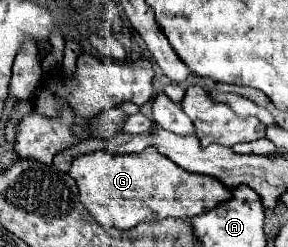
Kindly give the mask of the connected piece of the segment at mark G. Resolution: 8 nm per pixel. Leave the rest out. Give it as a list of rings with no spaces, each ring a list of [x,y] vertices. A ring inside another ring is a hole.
[[[154,147],[142,153],[114,155],[94,151],[72,161],[70,177],[76,179],[80,201],[88,213],[102,225],[132,229],[142,221],[160,221],[166,217],[196,217],[230,199],[230,191],[212,177],[186,173]]]

